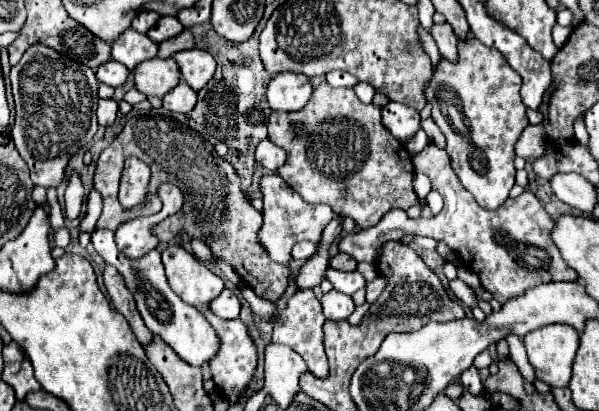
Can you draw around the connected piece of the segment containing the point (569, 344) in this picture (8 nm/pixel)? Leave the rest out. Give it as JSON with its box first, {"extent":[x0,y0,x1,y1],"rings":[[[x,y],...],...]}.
{"extent":[525,324,579,388],"rings":[[[553,324],[553,326],[537,328],[535,332],[529,332],[525,336],[525,348],[527,348],[529,362],[537,370],[539,380],[547,382],[553,388],[557,388],[557,386],[565,388],[569,384],[573,358],[575,358],[575,352],[579,348],[579,332],[575,332],[575,328],[571,328],[567,324]]]}

